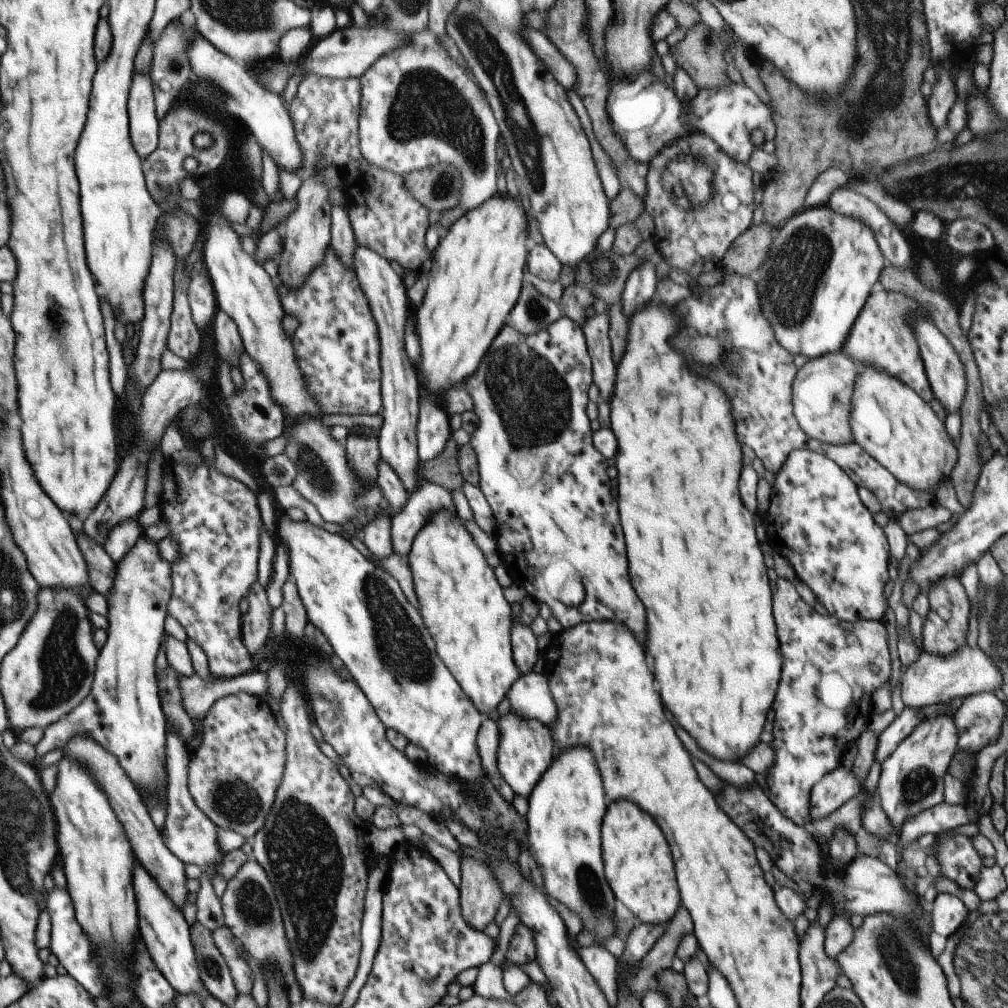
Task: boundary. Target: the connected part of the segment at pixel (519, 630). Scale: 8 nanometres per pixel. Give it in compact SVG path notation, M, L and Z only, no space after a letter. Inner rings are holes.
M512 616L513 627L511 628L512 636L512 654L514 654L514 664L518 666L520 675L531 673L538 660L538 643L537 636L527 625L524 626L516 621L516 616Z

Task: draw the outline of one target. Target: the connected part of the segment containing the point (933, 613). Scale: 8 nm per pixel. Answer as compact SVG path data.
M954 575L943 576L942 579L934 582L926 593L929 600L929 611L922 626L922 650L937 657L952 655L968 644L966 634L970 626L968 621L970 604L966 590L960 582L960 576Z

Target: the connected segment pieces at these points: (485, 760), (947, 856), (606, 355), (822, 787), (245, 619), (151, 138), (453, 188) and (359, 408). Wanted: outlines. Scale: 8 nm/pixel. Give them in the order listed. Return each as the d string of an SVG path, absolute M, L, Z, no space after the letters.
M484 718L477 732L477 751L481 758L484 774L491 780L491 783L496 786L496 790L508 800L512 802L514 792L512 788L504 782L499 768L497 767L497 750L500 742L500 733L497 722Z
M955 835L950 839L936 836L932 847L936 851L938 849L934 856L941 866L941 876L972 890L983 865L982 857L974 850L971 838L966 835Z
M606 310L604 314L586 318L581 324L594 368L593 383L606 400L610 400L612 396L612 386L616 378L616 364L612 360L613 350L609 339L609 318Z
M842 766L825 774L811 790L811 822L833 815L835 810L854 798L863 788L859 782L852 770Z
M260 581L250 585L247 598L248 610L241 613L241 639L252 656L266 644L270 636L270 619L274 609L268 603L265 588Z
M134 74L127 102L129 133L132 146L142 160L156 150L159 141L159 120L152 89L149 74Z
M438 163L404 174L404 185L433 215L459 204L462 184L462 175L452 163Z
M331 246L326 251L323 263L316 267L316 270L313 270L313 273L309 275L305 282L298 287L297 289L293 287L290 289L286 287L283 283L280 283L277 286L278 292L280 293L281 305L284 307L284 310L298 318L300 320L300 326L296 329L292 336L293 347L298 359L298 364L301 366L303 375L307 380L307 389L309 393L321 404L324 411L328 414L381 414L382 410L382 393L381 393L381 364L380 364L380 339L378 327L376 326L376 321L372 316L366 295L363 293L363 290L359 287L359 282L357 275L354 274L354 271L348 270L343 262L340 262L339 257L336 256L336 253L333 251Z

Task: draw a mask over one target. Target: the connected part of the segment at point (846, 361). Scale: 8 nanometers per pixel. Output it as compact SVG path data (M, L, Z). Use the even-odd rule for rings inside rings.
M840 351L818 355L799 369L793 384L793 411L798 424L810 438L831 445L854 442L850 415L858 377L858 364Z

